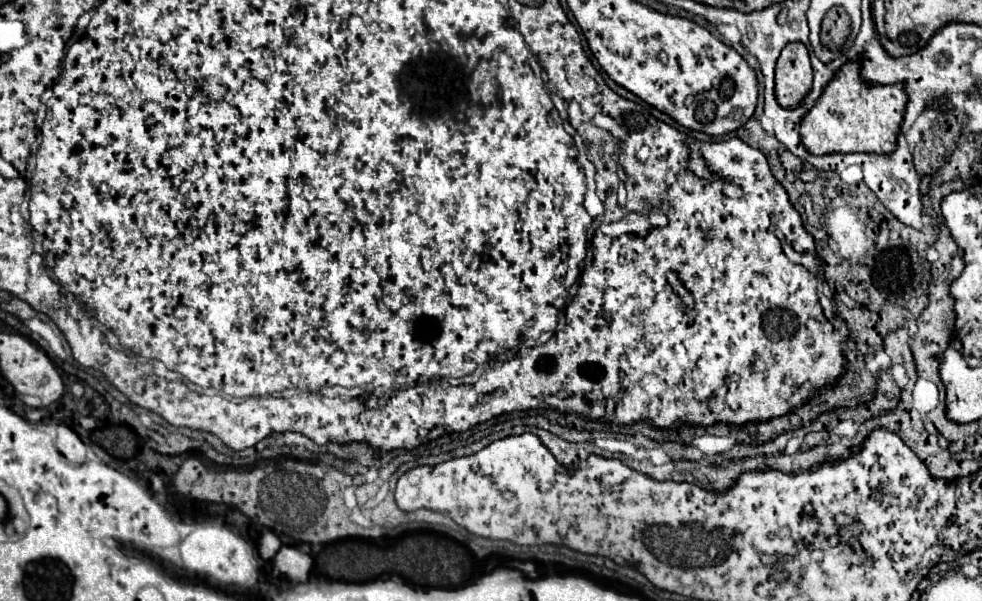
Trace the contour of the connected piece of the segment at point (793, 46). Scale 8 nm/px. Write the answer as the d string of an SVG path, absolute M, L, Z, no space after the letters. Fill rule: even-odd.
M790 42L784 46L776 62L776 102L782 108L798 108L812 90L812 66L806 46Z

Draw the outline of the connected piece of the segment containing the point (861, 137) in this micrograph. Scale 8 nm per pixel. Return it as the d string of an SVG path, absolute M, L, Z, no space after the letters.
M847 62L838 76L826 86L818 104L806 114L802 122L802 142L812 154L830 152L878 152L894 150L898 126L902 124L902 110L906 108L906 94L902 88L866 88L860 78L860 63Z

